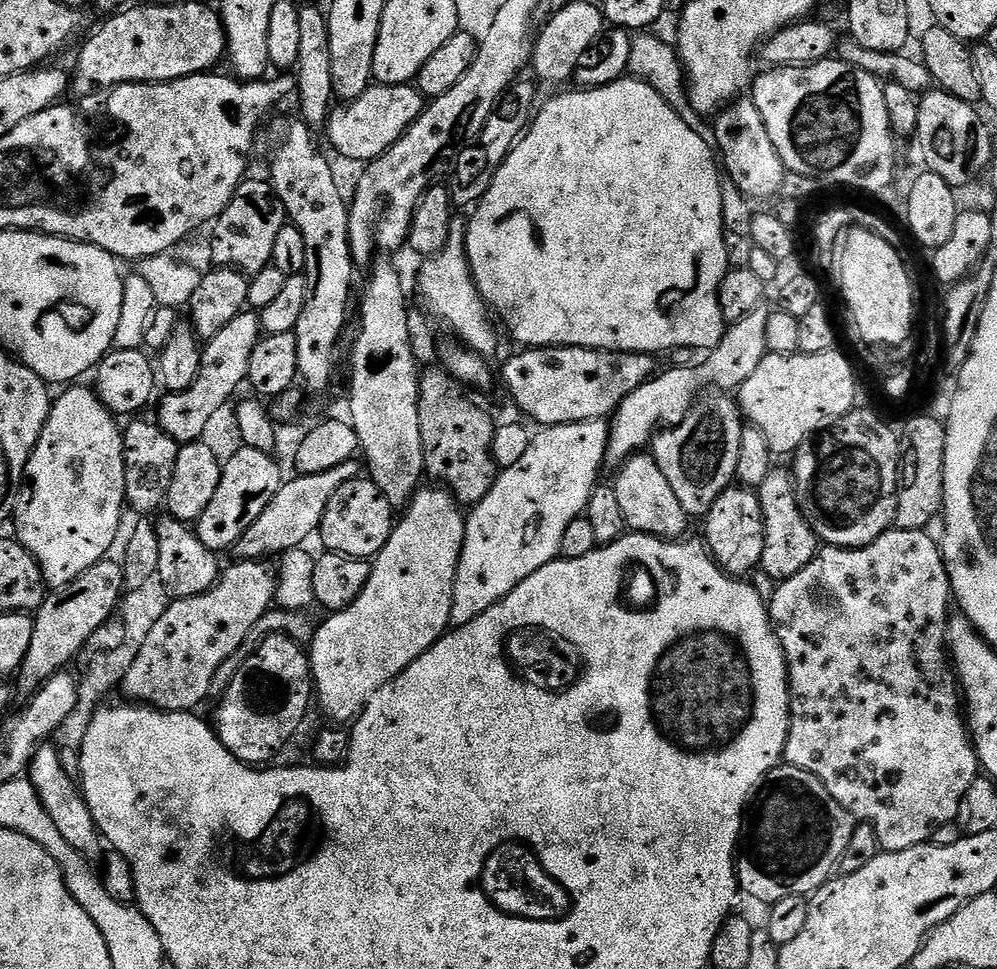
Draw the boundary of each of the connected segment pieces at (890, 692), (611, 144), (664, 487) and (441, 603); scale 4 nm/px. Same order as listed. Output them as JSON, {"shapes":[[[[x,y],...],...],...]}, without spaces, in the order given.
{"shapes":[[[[893,527],[891,530],[883,532],[874,542],[870,542],[864,548],[833,548],[824,546],[817,551],[814,559],[809,562],[802,570],[798,570],[798,574],[794,574],[789,580],[779,581],[775,585],[776,593],[773,594],[772,600],[768,604],[768,615],[772,618],[772,629],[776,632],[778,642],[784,651],[784,657],[788,663],[788,689],[792,692],[792,721],[790,722],[790,730],[786,738],[786,746],[784,747],[783,763],[790,766],[798,766],[802,770],[806,770],[810,774],[814,774],[814,778],[818,778],[826,786],[826,790],[830,790],[830,794],[834,794],[834,798],[839,802],[848,813],[857,821],[874,826],[874,834],[878,834],[878,842],[881,849],[886,852],[897,852],[898,850],[906,850],[913,848],[919,844],[927,844],[932,839],[932,833],[936,829],[941,828],[944,824],[953,823],[956,815],[960,812],[962,802],[966,798],[966,790],[970,790],[970,786],[975,782],[978,775],[978,761],[976,759],[976,749],[970,739],[969,729],[966,727],[966,716],[962,711],[962,692],[958,687],[958,677],[954,671],[954,665],[950,659],[948,651],[948,622],[950,619],[950,611],[948,612],[948,604],[953,603],[952,583],[948,580],[948,571],[944,565],[944,553],[941,545],[936,544],[928,537],[927,531],[921,530],[902,530]]],[[[621,78],[601,88],[580,88],[575,91],[564,92],[561,96],[556,96],[553,100],[546,101],[545,104],[543,101],[542,107],[535,113],[532,125],[528,127],[521,140],[512,147],[511,154],[504,159],[502,166],[494,174],[494,182],[490,186],[490,190],[486,190],[486,194],[480,199],[480,203],[475,205],[474,211],[471,213],[471,215],[473,214],[472,220],[470,216],[470,219],[467,221],[466,246],[468,261],[470,262],[470,270],[476,283],[476,289],[480,292],[480,297],[488,303],[488,307],[493,313],[499,314],[501,312],[504,315],[504,324],[508,327],[509,334],[525,349],[555,347],[598,348],[602,352],[661,354],[660,352],[668,352],[671,348],[704,348],[703,350],[716,348],[718,342],[722,342],[726,331],[726,321],[720,305],[720,287],[722,286],[722,278],[730,270],[730,263],[728,264],[728,244],[724,241],[726,229],[724,219],[722,218],[722,186],[720,185],[722,168],[718,163],[718,156],[714,151],[713,145],[708,144],[702,138],[698,138],[698,134],[672,109],[666,97],[644,80]]],[[[650,454],[632,456],[625,464],[619,465],[614,481],[618,494],[618,506],[622,510],[625,529],[633,532],[644,532],[648,536],[657,536],[663,540],[679,541],[690,524],[686,510],[682,510],[682,502],[670,487],[666,474],[662,474],[658,462]]],[[[440,486],[421,487],[403,509],[404,517],[395,521],[386,546],[371,561],[372,573],[358,598],[340,612],[333,612],[324,625],[315,629],[310,641],[310,659],[314,696],[318,708],[329,716],[329,721],[355,721],[360,712],[382,686],[386,686],[410,662],[414,662],[434,642],[438,642],[452,624],[454,582],[464,545],[465,513],[455,496]]]]}

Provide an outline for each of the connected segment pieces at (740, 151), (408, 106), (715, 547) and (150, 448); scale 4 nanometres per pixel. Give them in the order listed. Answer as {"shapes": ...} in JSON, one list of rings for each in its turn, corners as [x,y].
{"shapes":[[[[752,99],[733,100],[715,117],[714,131],[715,147],[727,179],[733,180],[753,201],[781,195],[786,169],[774,142],[770,142],[770,130],[766,130],[766,122],[762,114],[758,114],[758,106]]],[[[373,83],[356,100],[347,101],[340,107],[344,108],[337,107],[328,117],[326,133],[329,142],[348,160],[371,162],[390,150],[390,146],[410,130],[412,123],[424,113],[426,98],[412,84]]],[[[729,486],[716,499],[714,506],[710,506],[702,524],[702,538],[708,545],[708,551],[725,572],[737,578],[744,578],[749,575],[747,572],[760,568],[764,549],[764,515],[759,491],[743,486]]],[[[136,418],[131,421],[124,433],[124,461],[126,462],[126,490],[124,499],[127,505],[141,514],[152,514],[165,507],[170,478],[174,478],[174,462],[178,462],[180,445],[159,423]]]]}

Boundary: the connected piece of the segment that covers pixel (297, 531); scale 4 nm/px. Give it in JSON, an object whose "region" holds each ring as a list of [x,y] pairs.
{"region":[[[347,460],[342,462],[342,466],[334,466],[334,470],[326,470],[326,474],[299,474],[285,479],[280,485],[278,494],[274,494],[274,498],[270,498],[270,506],[266,506],[266,510],[262,510],[262,514],[258,514],[258,519],[254,521],[254,526],[250,526],[250,530],[246,530],[246,534],[242,534],[242,538],[238,538],[238,542],[233,544],[230,552],[236,560],[263,560],[267,561],[268,556],[279,558],[285,552],[289,552],[292,548],[299,548],[307,545],[308,539],[315,537],[320,531],[320,523],[322,522],[322,514],[326,514],[326,506],[330,506],[330,498],[334,498],[338,486],[346,486],[346,482],[357,479],[361,475],[362,468],[356,460]]]}

